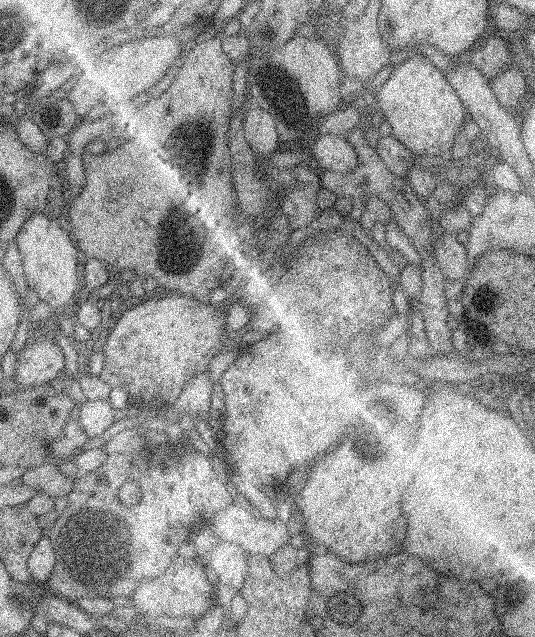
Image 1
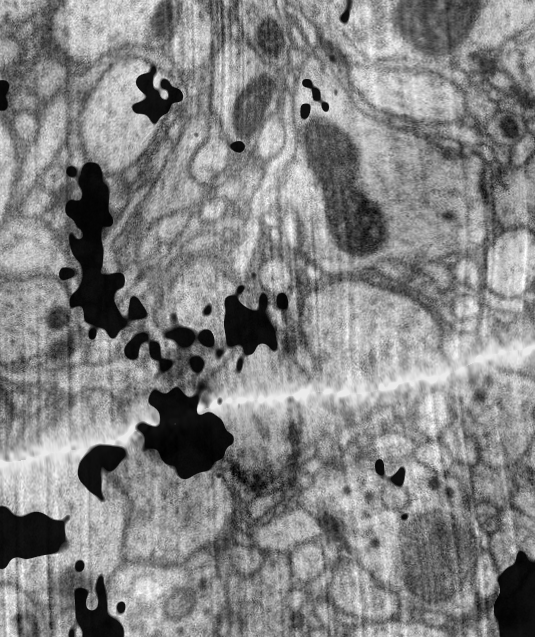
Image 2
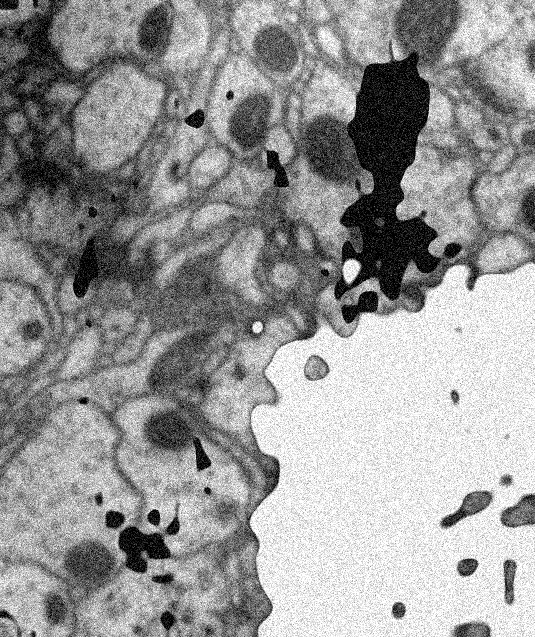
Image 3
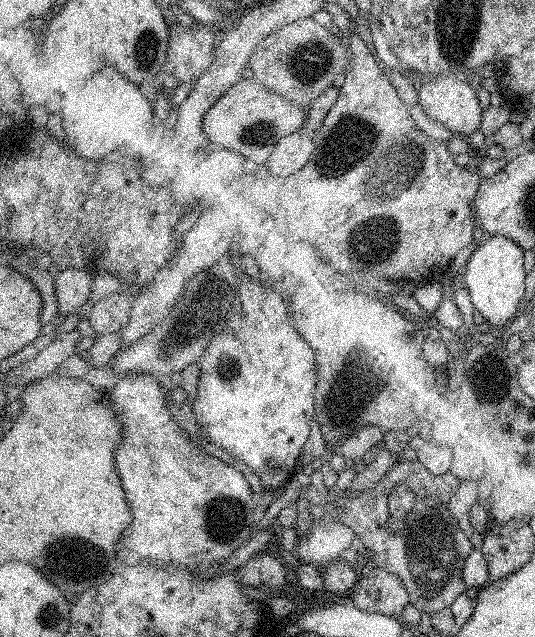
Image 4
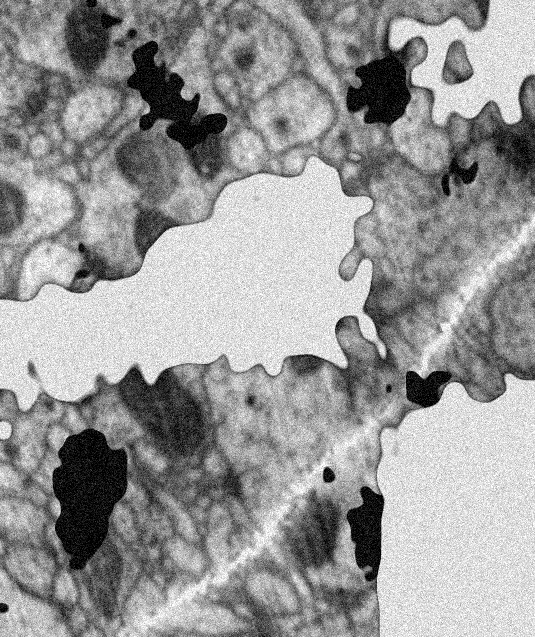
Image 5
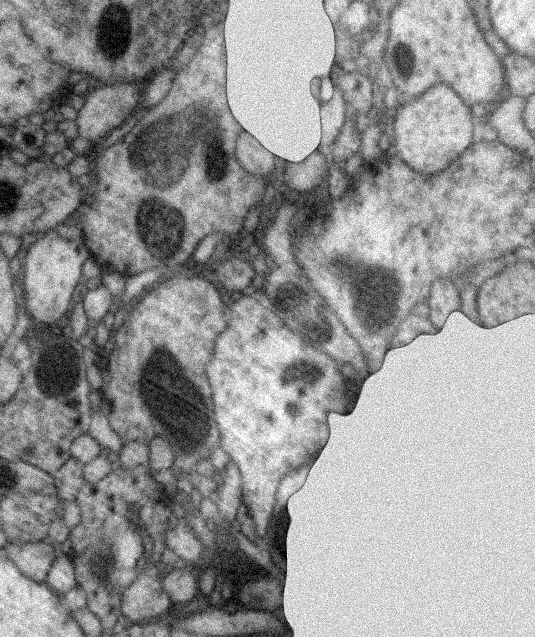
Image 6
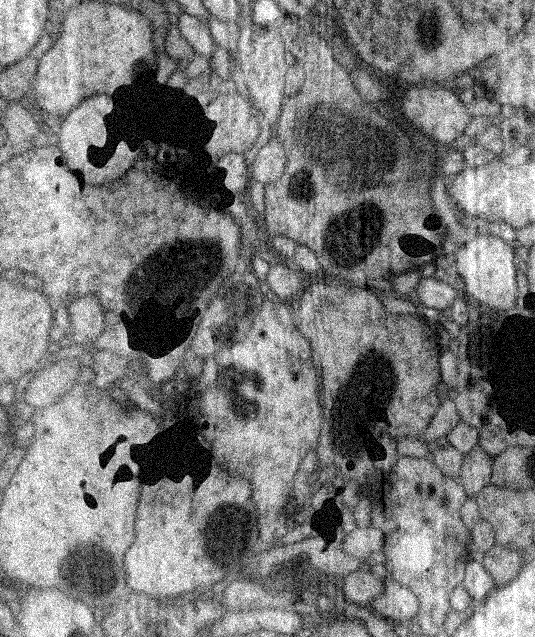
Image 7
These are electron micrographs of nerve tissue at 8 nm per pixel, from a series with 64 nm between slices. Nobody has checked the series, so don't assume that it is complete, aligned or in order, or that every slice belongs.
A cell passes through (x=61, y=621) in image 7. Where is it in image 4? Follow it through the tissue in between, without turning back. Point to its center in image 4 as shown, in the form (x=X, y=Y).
(x=31, y=615)

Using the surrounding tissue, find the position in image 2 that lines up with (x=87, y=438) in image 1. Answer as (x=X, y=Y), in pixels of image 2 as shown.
(x=438, y=432)

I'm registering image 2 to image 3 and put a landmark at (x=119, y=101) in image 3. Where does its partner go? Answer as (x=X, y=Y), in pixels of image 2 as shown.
(x=128, y=98)

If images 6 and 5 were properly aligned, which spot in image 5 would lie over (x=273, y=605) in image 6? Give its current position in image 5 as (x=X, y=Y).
(x=286, y=616)

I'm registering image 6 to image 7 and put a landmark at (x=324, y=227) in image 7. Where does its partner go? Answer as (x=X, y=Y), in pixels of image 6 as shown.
(x=187, y=216)

